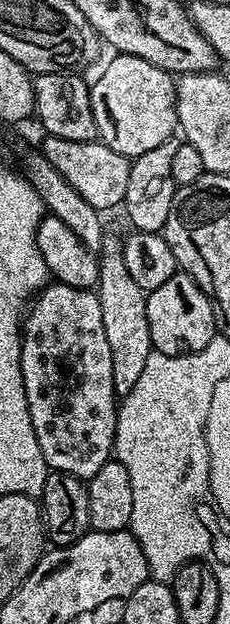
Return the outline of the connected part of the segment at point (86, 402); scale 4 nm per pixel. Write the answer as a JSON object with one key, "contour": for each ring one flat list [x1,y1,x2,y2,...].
{"contour":[[61,283,47,284,36,300,29,306,22,326,22,354,20,355,20,367,24,379,24,391,28,399,28,411,32,415,32,427,36,431,36,443,40,443,40,451,44,455,47,466,55,473,67,473,73,477,89,479,104,467,104,463,111,460,114,451,114,432,118,422,118,406,112,383,112,351,108,351,108,335,104,335,104,319,100,315,100,299,97,292,88,289,68,287]]}

